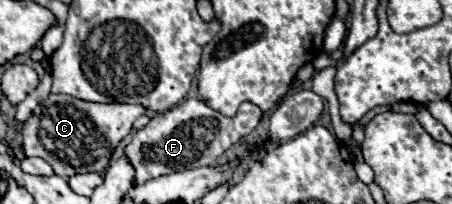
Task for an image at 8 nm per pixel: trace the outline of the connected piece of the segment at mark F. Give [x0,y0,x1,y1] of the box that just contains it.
[125,98,263,184]

